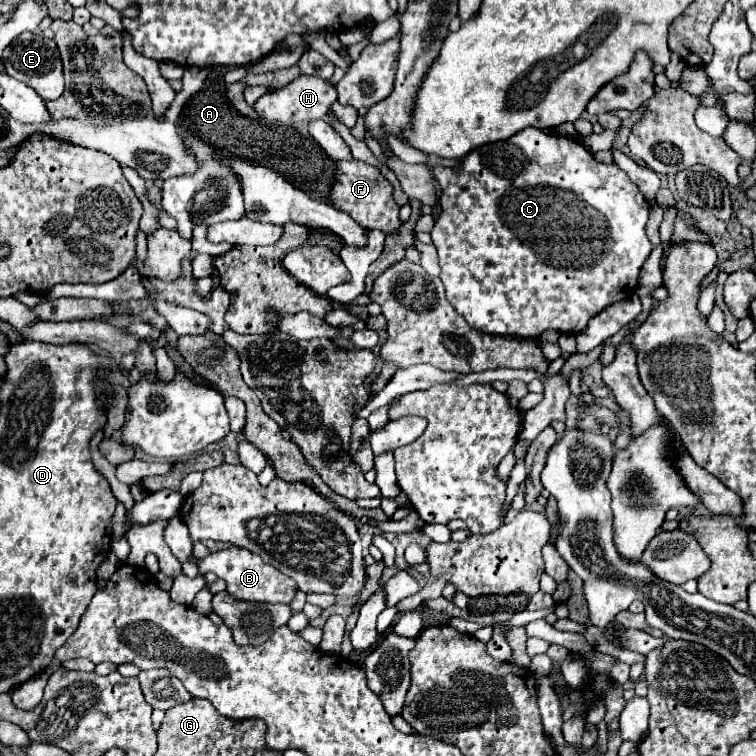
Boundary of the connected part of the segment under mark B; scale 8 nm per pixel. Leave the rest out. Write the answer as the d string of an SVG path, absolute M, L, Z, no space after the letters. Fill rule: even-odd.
M230 547L216 553L206 555L198 563L198 575L204 577L208 571L214 571L218 577L226 579L228 593L232 593L236 599L250 599L250 601L270 601L270 603L290 603L294 593L298 591L296 581L292 581L288 575L280 573L272 565L264 563L254 553L248 553L248 549Z

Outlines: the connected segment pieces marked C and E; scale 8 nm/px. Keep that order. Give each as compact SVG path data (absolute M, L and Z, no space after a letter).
M526 127L504 141L496 141L490 145L482 145L472 149L460 163L460 167L434 167L434 177L440 185L440 215L432 229L432 241L438 249L440 259L440 279L446 289L446 299L450 305L466 319L468 325L482 333L490 335L512 335L524 339L538 339L546 329L554 329L560 333L580 333L586 329L588 321L604 311L608 305L628 299L636 291L636 281L640 267L648 259L652 245L644 233L644 225L648 221L650 203L644 199L640 189L628 179L628 175L616 163L600 163L594 155L576 139L562 135L548 135L536 127Z
M22 33L8 49L4 49L4 67L6 73L28 87L32 87L42 99L58 99L64 91L64 77L62 77L62 61L56 49L54 39L46 39L42 33Z

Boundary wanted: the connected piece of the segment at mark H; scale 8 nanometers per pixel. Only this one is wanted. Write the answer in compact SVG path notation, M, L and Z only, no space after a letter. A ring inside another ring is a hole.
M300 75L292 83L288 83L286 87L274 89L274 91L262 95L252 105L252 109L264 121L296 127L298 123L308 123L308 121L314 121L314 119L322 119L330 111L330 107L336 101L336 97L338 97L338 93L336 93L336 89L328 81L324 81L320 77L304 77L304 75Z

